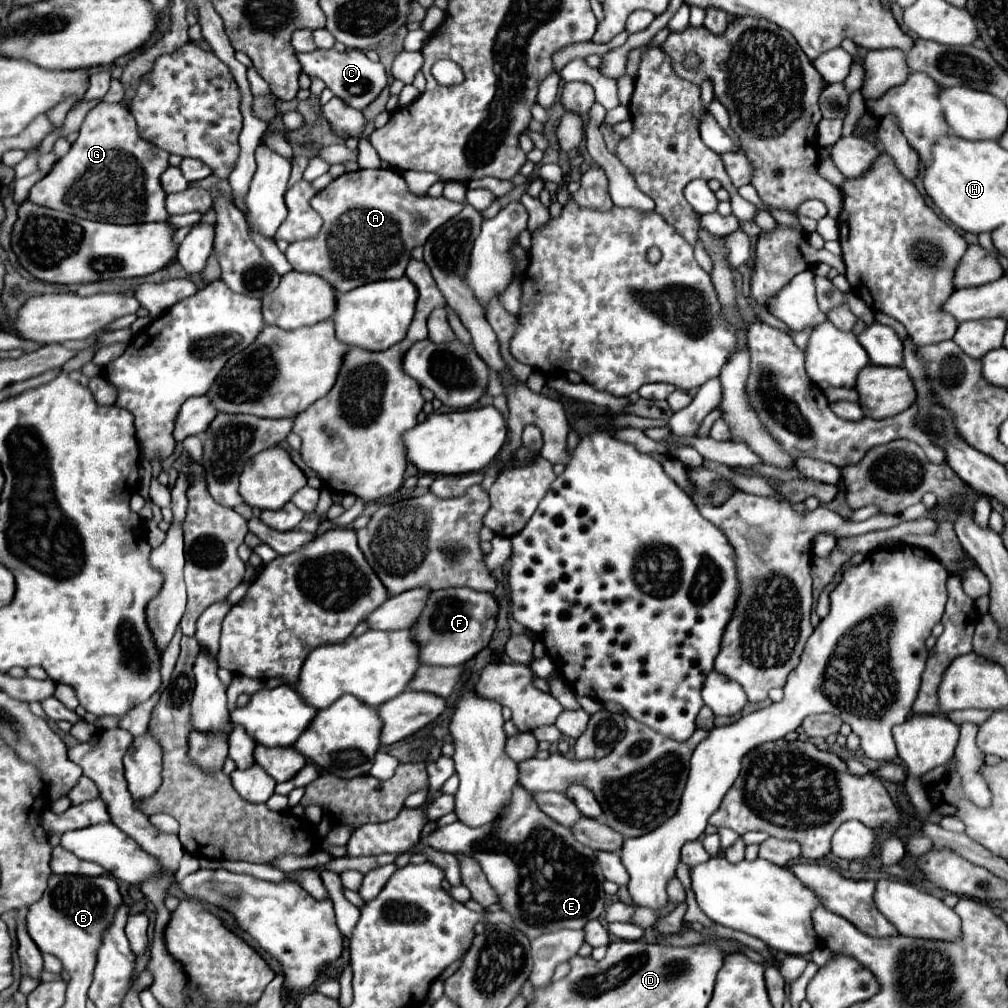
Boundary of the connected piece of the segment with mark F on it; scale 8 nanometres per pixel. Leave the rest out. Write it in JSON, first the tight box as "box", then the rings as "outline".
{"box":[412,588,500,666],"outline":[[[472,588],[434,590],[420,620],[412,628],[420,644],[420,662],[432,666],[460,666],[468,662],[492,640],[498,610],[500,604],[492,592],[478,592]]]}

